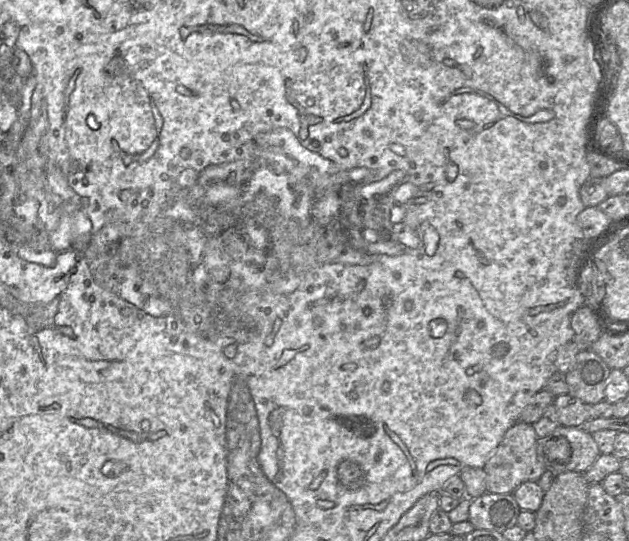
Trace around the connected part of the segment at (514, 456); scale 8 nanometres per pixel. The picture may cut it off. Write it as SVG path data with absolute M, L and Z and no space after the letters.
M518 421L506 431L483 468L488 493L513 493L522 483L539 480L546 468L537 456L537 440L535 429L529 423Z

